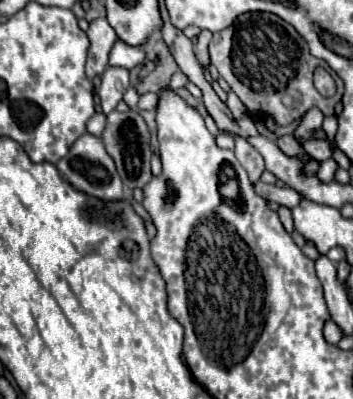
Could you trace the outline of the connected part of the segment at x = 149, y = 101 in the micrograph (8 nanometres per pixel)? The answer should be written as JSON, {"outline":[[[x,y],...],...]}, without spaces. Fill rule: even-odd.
{"outline":[[[146,93],[139,97],[138,109],[139,110],[155,110],[158,103],[158,96],[155,93]]]}

